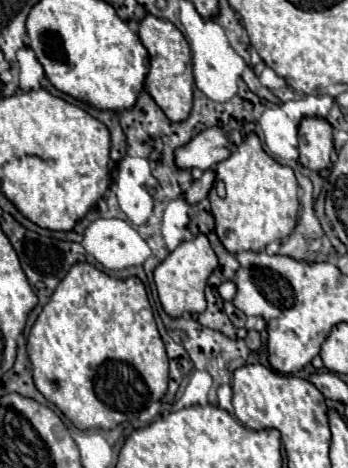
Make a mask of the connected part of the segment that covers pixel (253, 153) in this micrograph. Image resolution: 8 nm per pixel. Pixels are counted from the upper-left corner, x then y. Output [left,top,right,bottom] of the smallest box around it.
[208,133,300,255]

